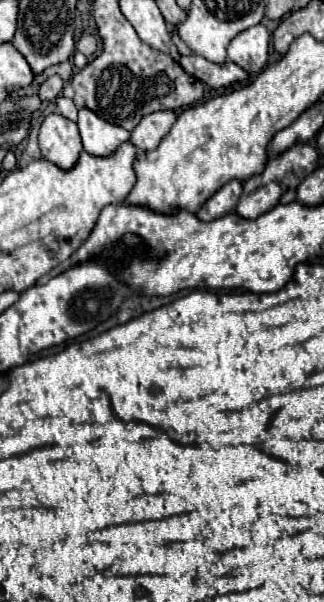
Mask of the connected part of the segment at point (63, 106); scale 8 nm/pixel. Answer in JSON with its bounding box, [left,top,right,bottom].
[55,95,77,121]

